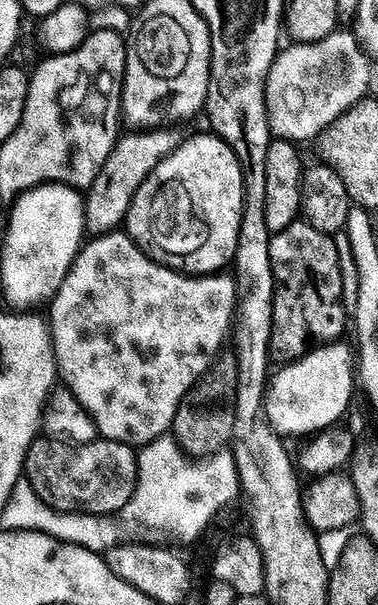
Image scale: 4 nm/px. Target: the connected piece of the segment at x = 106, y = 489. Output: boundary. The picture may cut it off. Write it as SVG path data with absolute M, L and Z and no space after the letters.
M38 438L27 452L24 478L49 508L56 508L59 512L85 514L90 518L110 516L113 512L125 513L138 485L138 452L131 445L117 444L105 438L77 446L53 438Z

